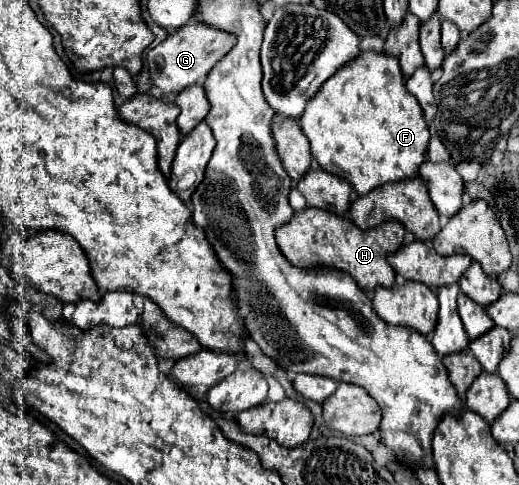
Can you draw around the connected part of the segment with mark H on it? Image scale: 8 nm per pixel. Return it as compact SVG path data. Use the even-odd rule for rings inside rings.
M307 207L303 211L297 211L293 219L281 227L277 227L277 243L283 251L283 255L299 265L299 267L311 267L311 265L327 265L341 269L349 273L359 287L371 291L377 285L393 285L395 283L395 271L387 263L387 255L397 251L403 243L403 225L395 219L381 223L373 229L359 229L353 221L343 219L339 215L333 215L331 211Z

